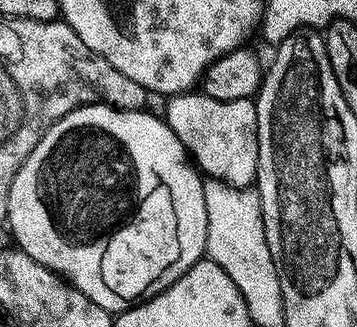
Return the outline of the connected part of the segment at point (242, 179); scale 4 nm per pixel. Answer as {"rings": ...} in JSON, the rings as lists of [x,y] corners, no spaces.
{"rings":[[[185,93],[171,96],[167,103],[168,108],[162,111],[163,118],[178,141],[182,141],[182,145],[188,150],[191,162],[208,179],[218,179],[221,183],[229,183],[231,187],[251,188],[255,184],[258,169],[258,117],[252,99],[214,101],[214,97],[206,97],[202,93]]]}

